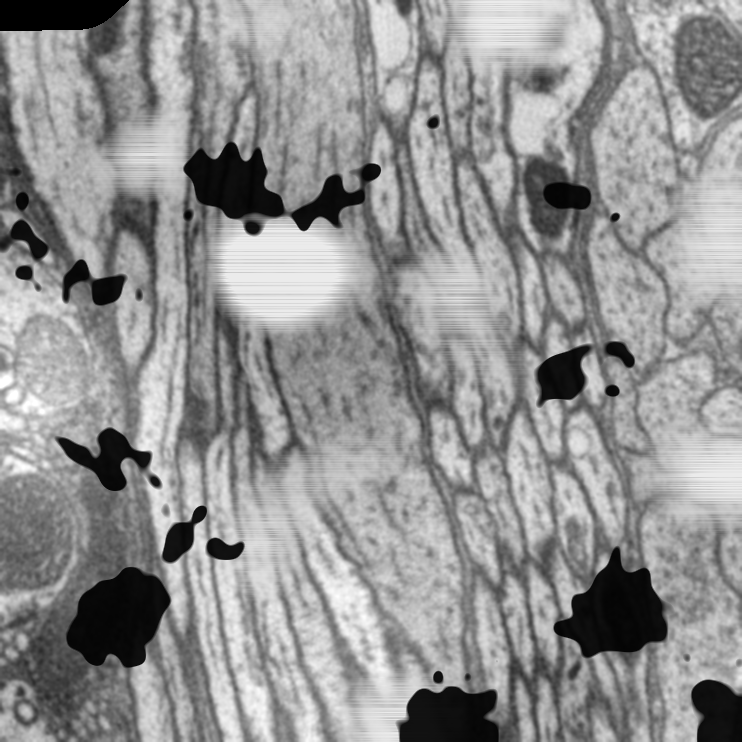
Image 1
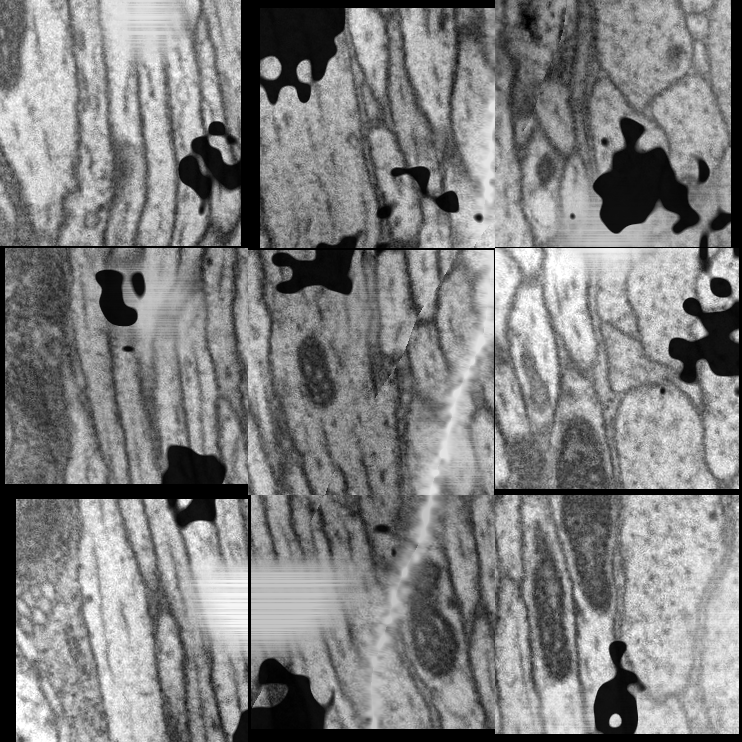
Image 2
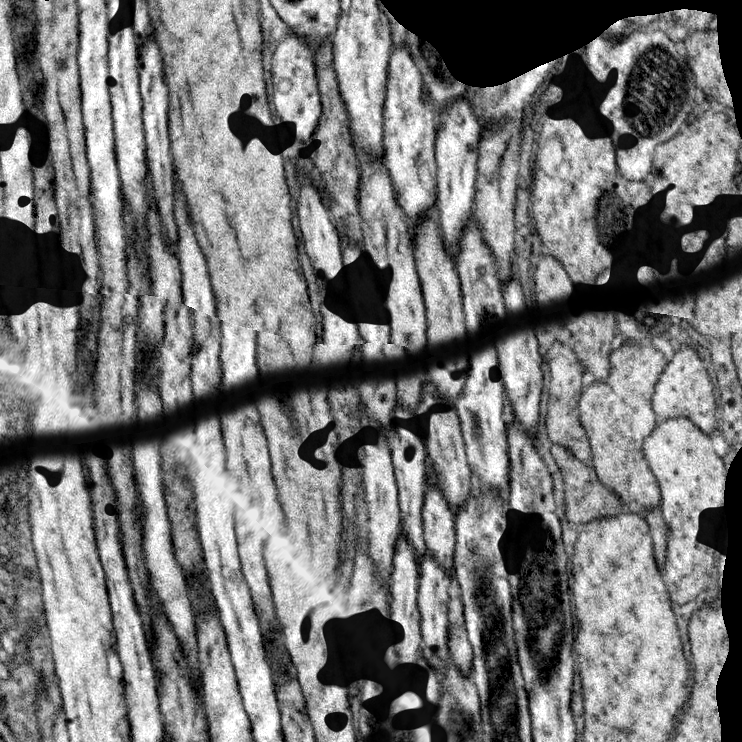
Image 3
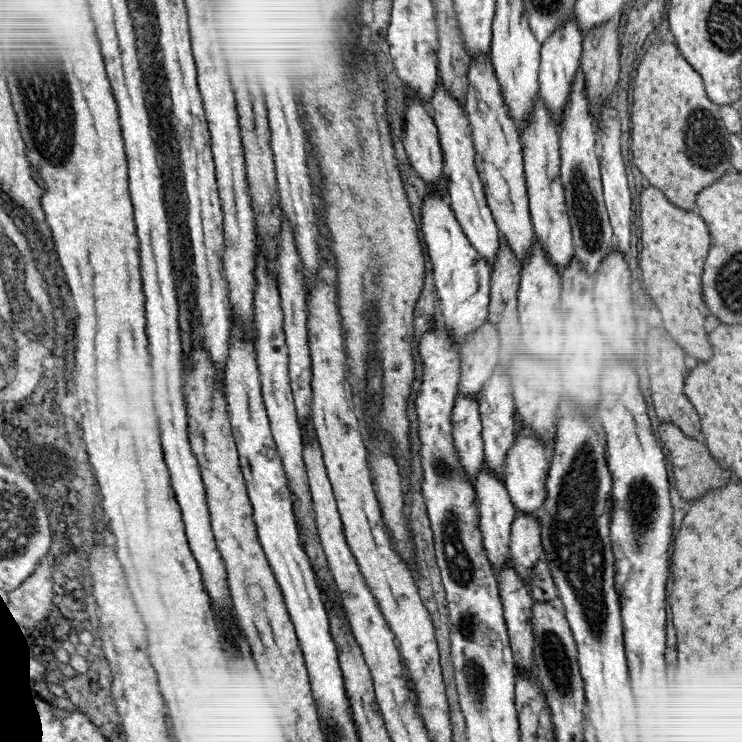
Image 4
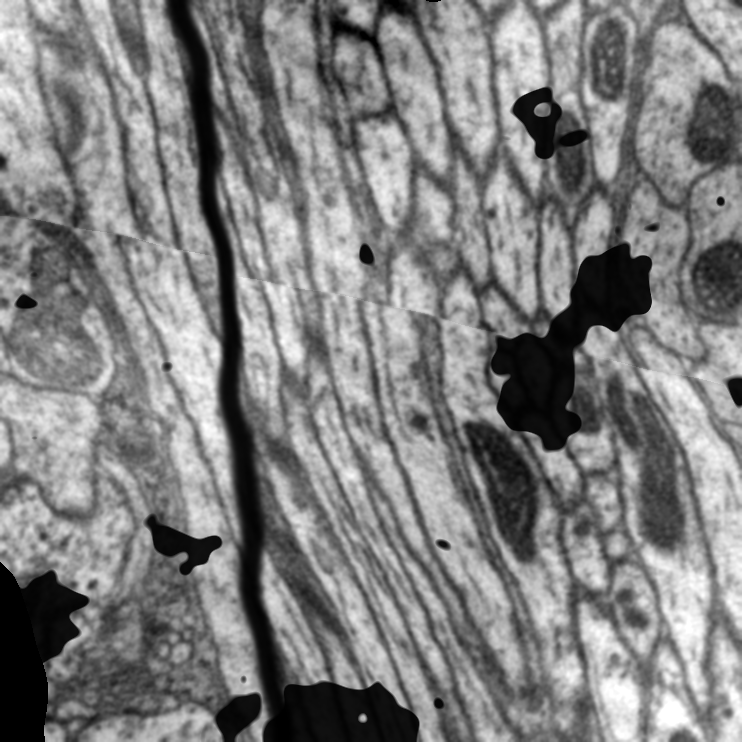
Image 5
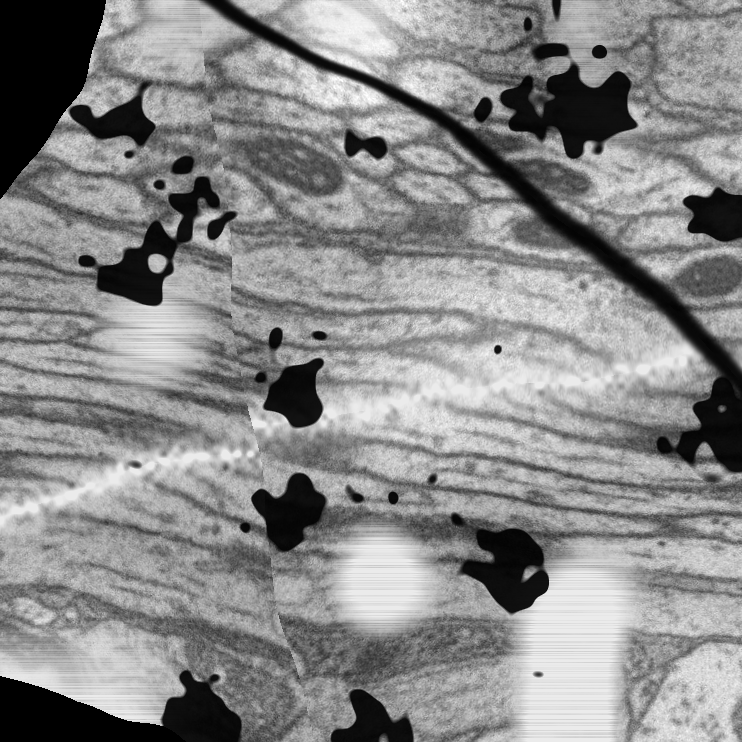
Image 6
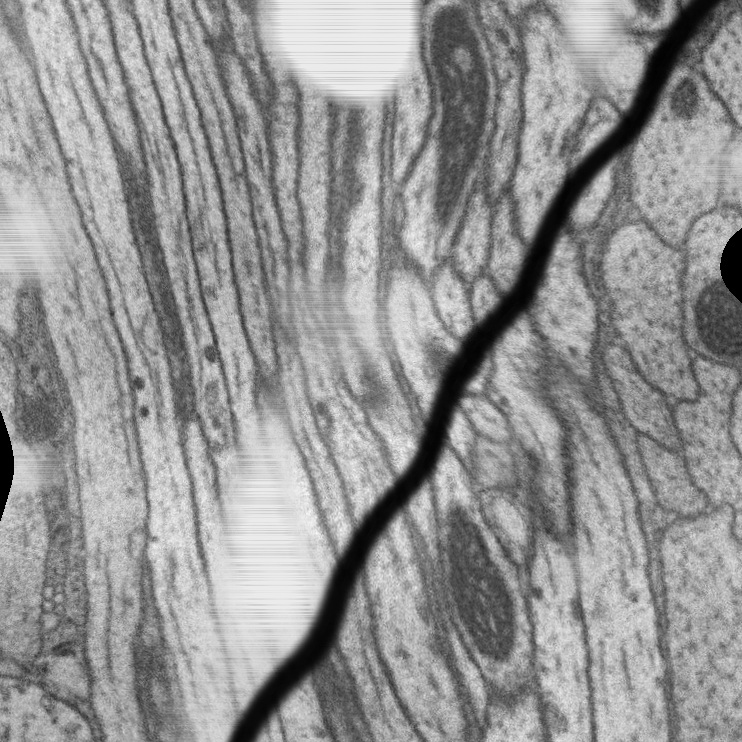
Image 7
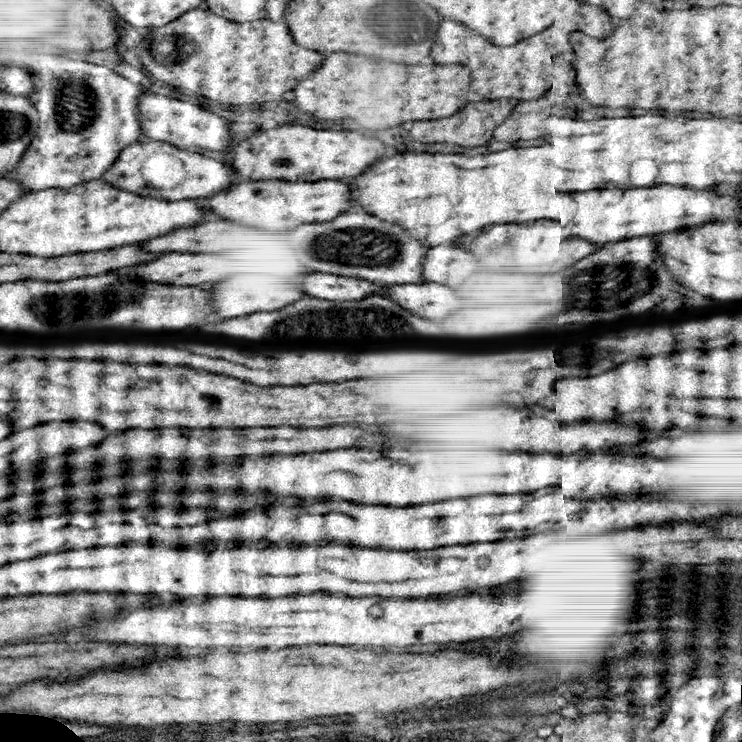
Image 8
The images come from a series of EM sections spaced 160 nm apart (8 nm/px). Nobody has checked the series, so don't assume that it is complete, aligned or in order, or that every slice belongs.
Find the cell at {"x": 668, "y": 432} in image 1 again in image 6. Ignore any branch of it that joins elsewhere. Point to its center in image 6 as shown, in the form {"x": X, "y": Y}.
{"x": 600, "y": 25}

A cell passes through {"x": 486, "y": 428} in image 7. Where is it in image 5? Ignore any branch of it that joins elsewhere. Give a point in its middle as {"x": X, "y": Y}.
{"x": 602, "y": 495}

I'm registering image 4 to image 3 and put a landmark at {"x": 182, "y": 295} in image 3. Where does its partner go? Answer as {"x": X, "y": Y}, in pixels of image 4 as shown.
{"x": 285, "y": 243}

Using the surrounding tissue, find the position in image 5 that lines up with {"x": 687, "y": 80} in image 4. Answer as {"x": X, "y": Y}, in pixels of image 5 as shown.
{"x": 699, "y": 46}

